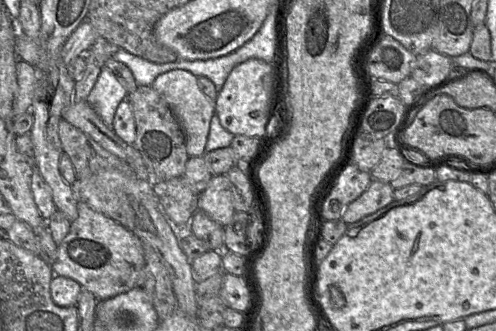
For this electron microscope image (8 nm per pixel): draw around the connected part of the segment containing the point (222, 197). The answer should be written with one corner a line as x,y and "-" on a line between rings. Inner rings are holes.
225,174
213,176
198,198
199,210
221,226
227,226
236,212
230,181

